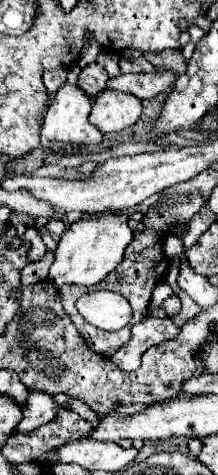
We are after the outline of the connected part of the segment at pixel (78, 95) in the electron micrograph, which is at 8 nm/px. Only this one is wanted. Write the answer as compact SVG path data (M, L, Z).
M64 84L44 118L42 126L42 146L48 148L52 142L62 144L98 144L102 132L88 122L92 110L90 96L76 84Z

